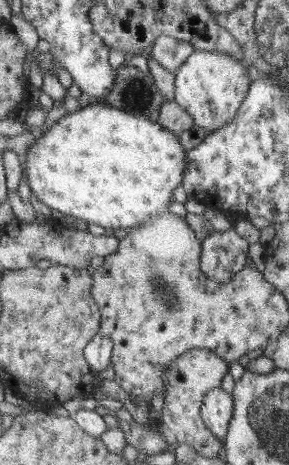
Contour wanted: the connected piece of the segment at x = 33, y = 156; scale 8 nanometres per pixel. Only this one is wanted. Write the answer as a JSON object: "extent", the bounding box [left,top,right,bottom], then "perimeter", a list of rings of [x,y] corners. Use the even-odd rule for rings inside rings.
{"extent":[24,104,188,231],"perimeter":[[[96,104],[96,106],[87,106],[74,113],[69,113],[60,119],[48,133],[37,135],[35,143],[29,148],[24,175],[28,178],[29,186],[33,193],[50,209],[57,210],[64,215],[75,217],[76,219],[82,219],[82,221],[88,224],[99,225],[105,229],[126,229],[133,231],[140,225],[147,223],[151,217],[168,211],[171,203],[176,202],[175,192],[178,188],[183,187],[187,172],[188,151],[184,150],[184,146],[180,142],[180,136],[177,133],[172,132],[170,128],[165,128],[159,121],[150,120],[146,116],[138,116],[138,114],[126,112],[113,106]]]}

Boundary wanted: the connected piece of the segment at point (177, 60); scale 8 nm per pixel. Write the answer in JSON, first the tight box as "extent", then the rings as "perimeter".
{"extent":[153,36,196,75],"perimeter":[[[161,36],[153,49],[153,58],[176,75],[186,64],[186,61],[196,52],[196,46],[188,40],[182,40],[178,36]]]}

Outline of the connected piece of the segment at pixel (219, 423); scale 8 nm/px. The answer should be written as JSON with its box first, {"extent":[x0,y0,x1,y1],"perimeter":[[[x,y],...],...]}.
{"extent":[203,387,237,439],"perimeter":[[[218,387],[206,395],[203,406],[203,417],[206,425],[220,437],[226,439],[233,424],[234,412],[237,411],[237,401],[234,395]]]}

